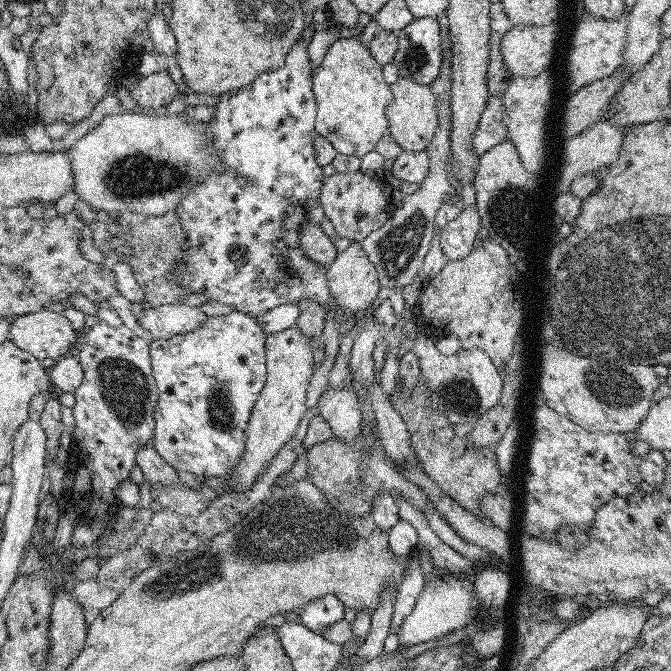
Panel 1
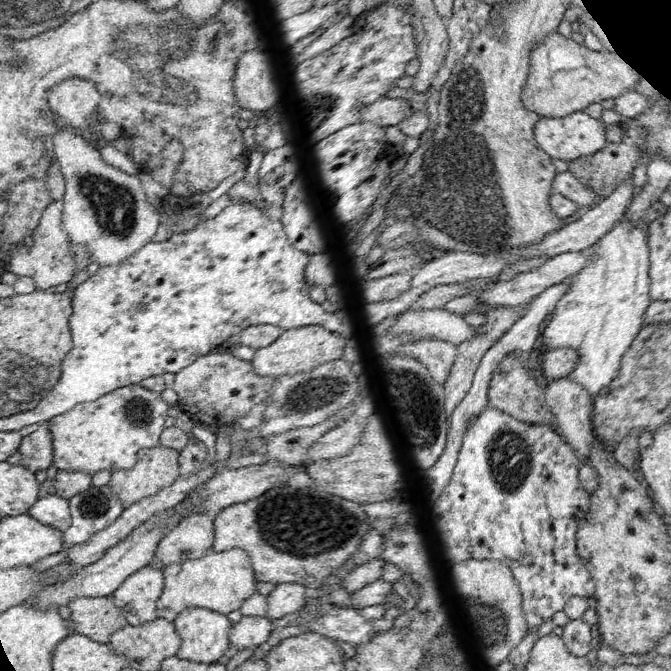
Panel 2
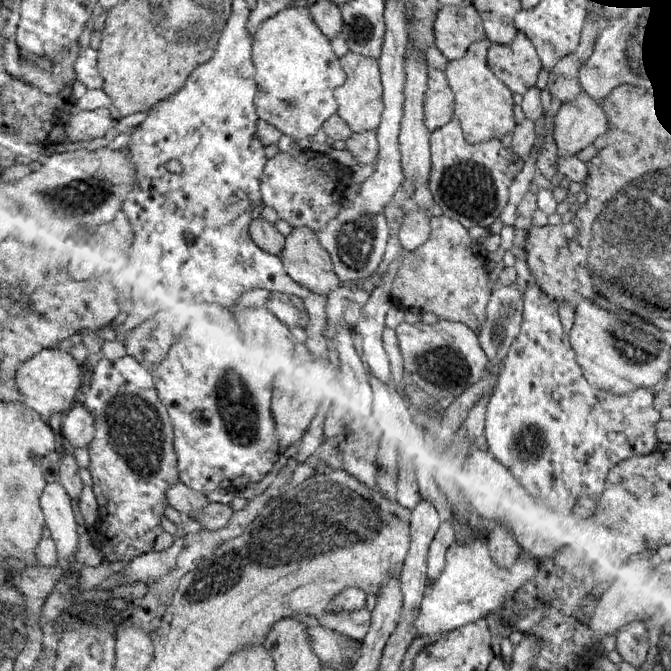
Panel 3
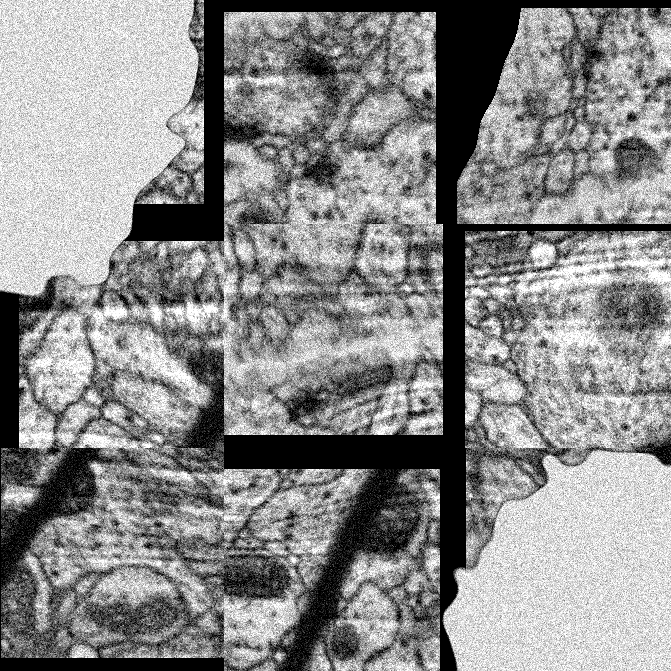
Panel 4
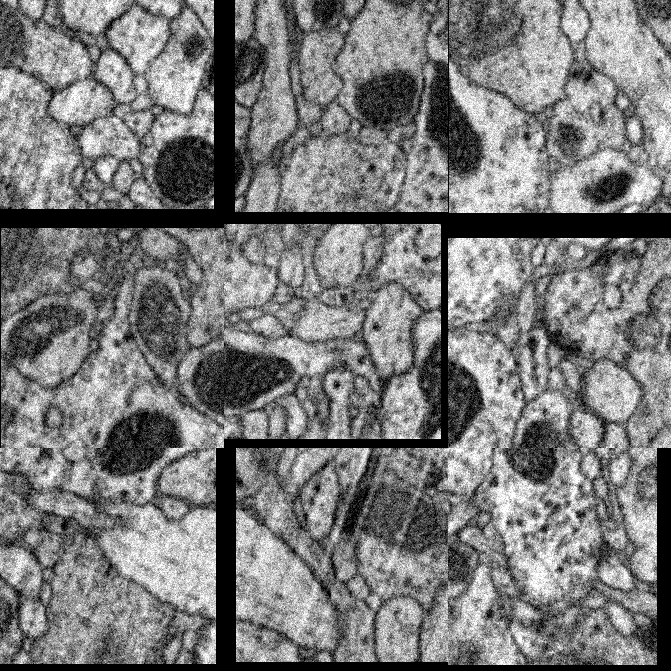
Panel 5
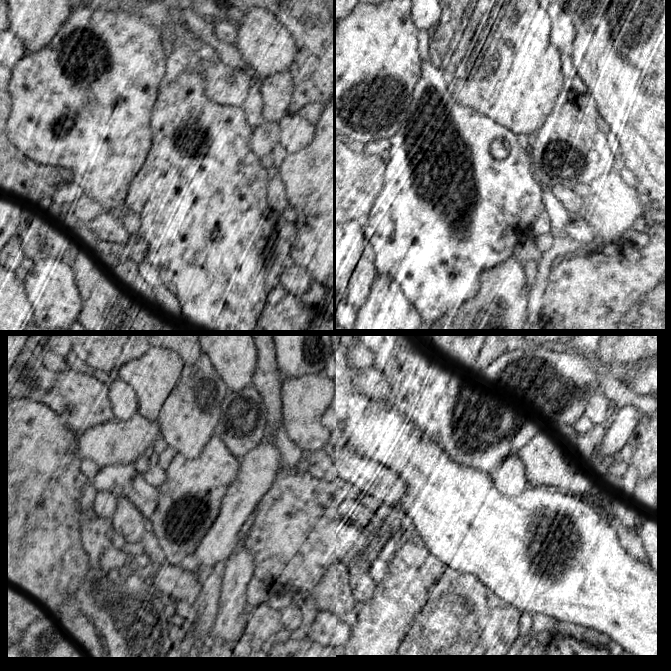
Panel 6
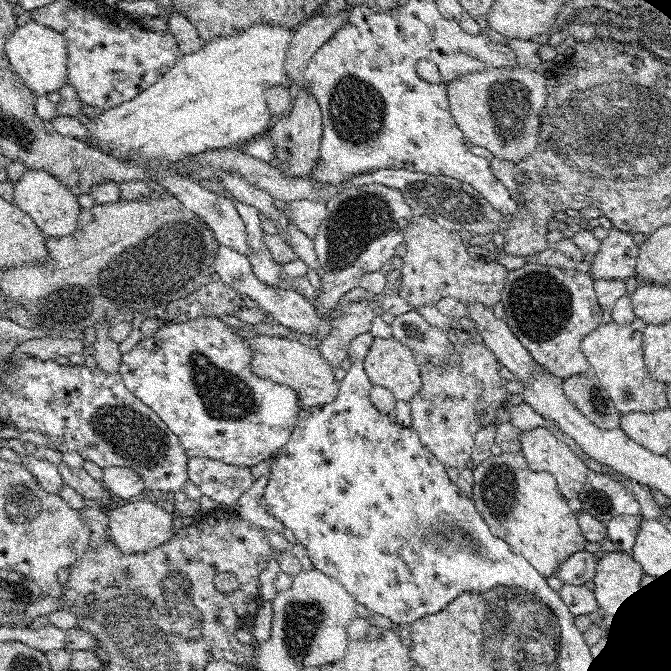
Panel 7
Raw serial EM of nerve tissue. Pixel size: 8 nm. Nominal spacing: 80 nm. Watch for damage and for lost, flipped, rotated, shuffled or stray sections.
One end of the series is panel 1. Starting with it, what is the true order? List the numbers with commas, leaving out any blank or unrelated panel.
1, 3, 2, 7, 5, 4, 6

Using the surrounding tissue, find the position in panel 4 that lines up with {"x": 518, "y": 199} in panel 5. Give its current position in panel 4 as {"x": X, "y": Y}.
{"x": 327, "y": 196}

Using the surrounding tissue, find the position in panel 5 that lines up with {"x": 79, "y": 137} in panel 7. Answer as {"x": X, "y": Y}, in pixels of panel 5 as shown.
{"x": 329, "y": 646}

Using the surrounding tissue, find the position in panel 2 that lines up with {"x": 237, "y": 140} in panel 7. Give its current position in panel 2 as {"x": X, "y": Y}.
{"x": 547, "y": 310}

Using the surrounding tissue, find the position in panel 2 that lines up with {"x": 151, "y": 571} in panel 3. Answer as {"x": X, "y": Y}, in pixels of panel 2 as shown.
{"x": 431, "y": 41}

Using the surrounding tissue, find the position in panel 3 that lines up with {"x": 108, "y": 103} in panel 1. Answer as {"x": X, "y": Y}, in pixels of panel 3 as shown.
{"x": 55, "y": 145}

